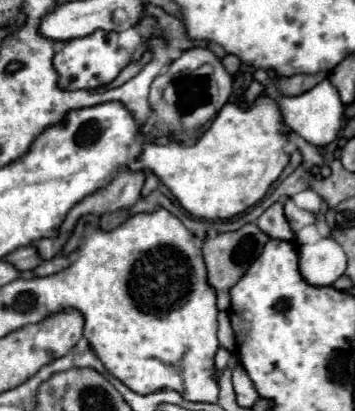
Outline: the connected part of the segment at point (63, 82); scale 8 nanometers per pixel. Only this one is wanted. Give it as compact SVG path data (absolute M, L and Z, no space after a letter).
M97 30L85 38L73 38L61 44L53 56L53 66L59 74L61 90L89 90L103 84L109 84L117 78L117 74L131 62L131 54L117 46L117 32Z

